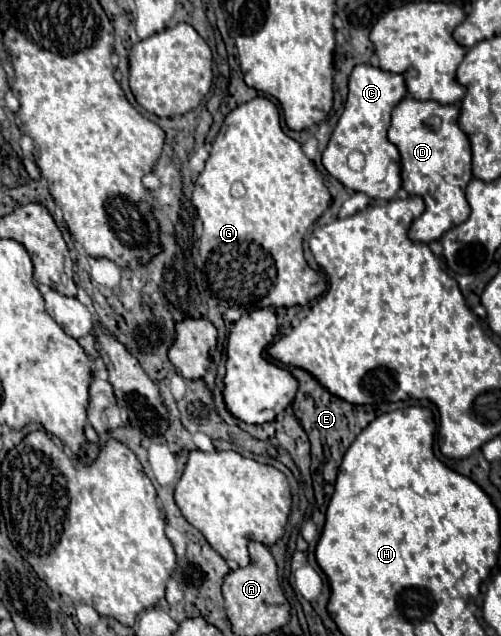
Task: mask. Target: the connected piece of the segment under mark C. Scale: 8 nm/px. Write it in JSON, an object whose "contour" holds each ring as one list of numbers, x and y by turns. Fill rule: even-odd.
{"contour":[[359,64,353,68,349,76,349,98,345,102,345,110,331,134,331,140,321,156,325,170,337,178,345,188,353,192,363,192,373,200,393,200,397,190,401,188,401,162,397,148,387,142,387,128,391,124,393,108,405,98,405,82,403,76,383,72,375,66],[351,152,365,154,363,170,355,172,347,166,347,156]]}

